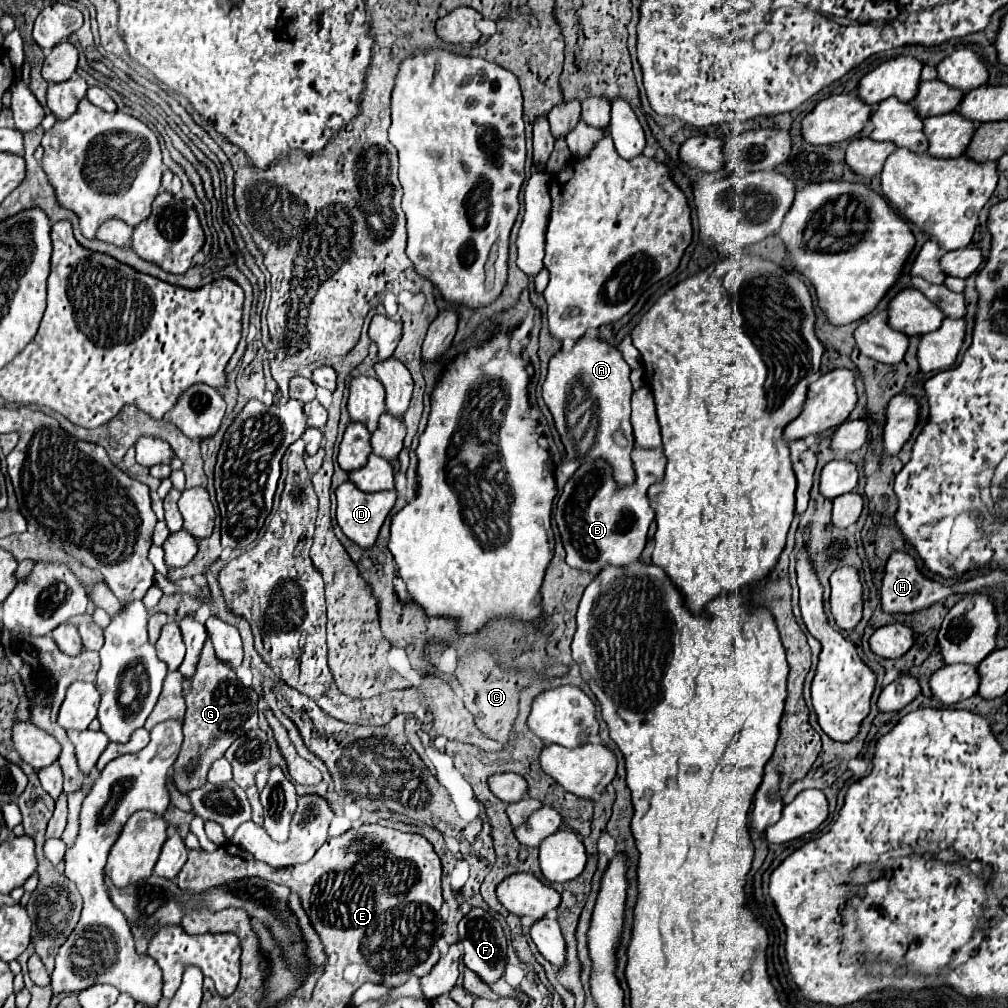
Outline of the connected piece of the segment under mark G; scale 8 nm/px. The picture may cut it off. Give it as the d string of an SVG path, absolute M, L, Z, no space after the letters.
M210 638L204 642L194 676L184 678L182 688L186 703L186 718L182 725L184 739L178 760L174 762L172 780L178 790L186 794L192 788L204 786L212 762L222 758L238 736L246 734L246 730L252 730L258 724L258 694L254 688L242 686L232 666L216 656Z

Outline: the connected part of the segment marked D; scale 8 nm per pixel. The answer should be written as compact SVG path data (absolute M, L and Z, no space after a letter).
M344 482L336 490L336 498L338 498L336 518L342 532L364 550L374 546L378 532L396 502L396 494L394 492L366 494L358 490L352 482Z

